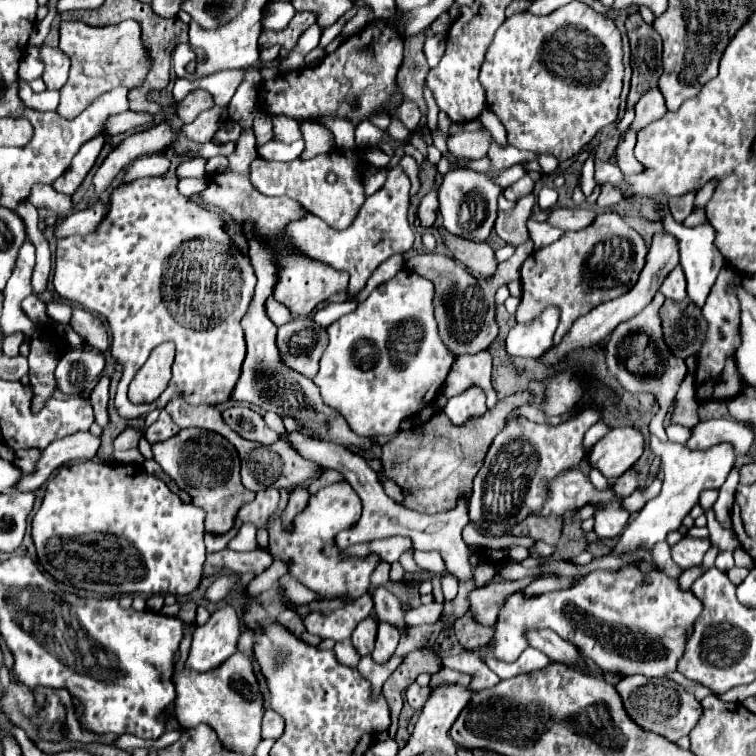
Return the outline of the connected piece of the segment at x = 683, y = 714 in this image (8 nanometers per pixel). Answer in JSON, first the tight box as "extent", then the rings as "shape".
{"extent":[616,675,702,743],"shape":[[[632,675],[632,677],[624,677],[616,685],[616,689],[622,695],[626,713],[630,713],[630,719],[634,719],[634,723],[638,723],[644,731],[654,731],[656,735],[666,737],[672,743],[688,735],[692,727],[698,723],[698,717],[702,715],[702,707],[698,699],[692,693],[688,693],[682,685],[664,677],[654,679],[654,677]]]}

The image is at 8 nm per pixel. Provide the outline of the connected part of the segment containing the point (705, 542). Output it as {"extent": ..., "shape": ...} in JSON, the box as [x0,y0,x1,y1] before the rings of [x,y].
{"extent":[670,537,710,569],"shape":[[[682,537],[676,545],[670,547],[672,559],[682,569],[690,569],[696,565],[702,565],[702,557],[710,547],[710,539],[694,539],[694,537]]]}

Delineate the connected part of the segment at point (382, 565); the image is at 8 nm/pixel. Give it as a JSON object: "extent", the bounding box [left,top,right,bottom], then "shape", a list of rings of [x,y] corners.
{"extent":[370,561,390,587],"shape":[[[380,561],[380,563],[378,563],[378,567],[374,569],[374,575],[370,577],[372,587],[378,587],[378,585],[388,585],[388,583],[390,583],[388,571],[390,571],[390,565],[388,565],[386,561]]]}

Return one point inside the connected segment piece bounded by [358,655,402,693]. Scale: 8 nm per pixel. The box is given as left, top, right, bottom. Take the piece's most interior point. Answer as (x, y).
(376, 674)

